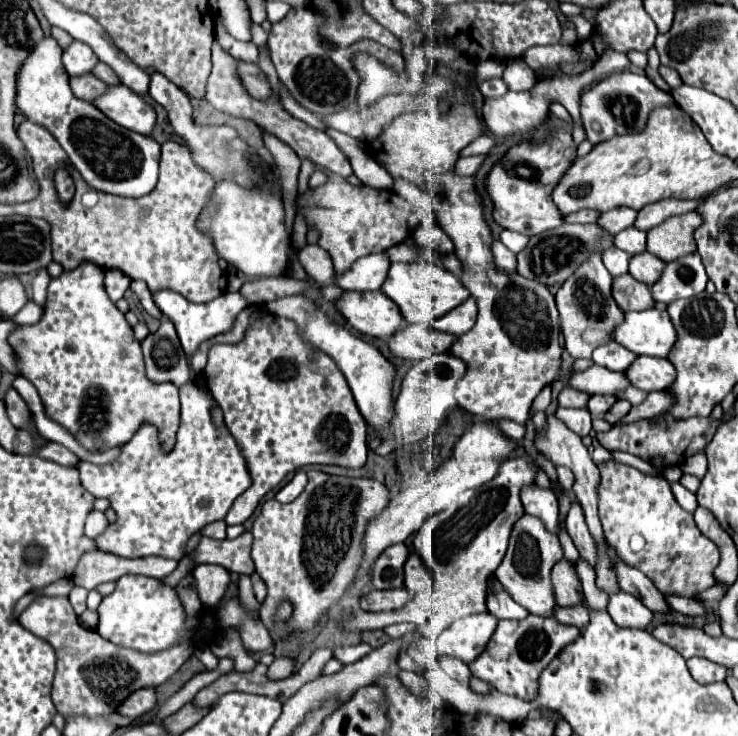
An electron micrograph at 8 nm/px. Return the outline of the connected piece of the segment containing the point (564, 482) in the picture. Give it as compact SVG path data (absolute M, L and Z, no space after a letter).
M557 467L557 481L561 483L561 487L565 489L565 491L571 491L571 487L573 487L573 473L567 469L567 467Z

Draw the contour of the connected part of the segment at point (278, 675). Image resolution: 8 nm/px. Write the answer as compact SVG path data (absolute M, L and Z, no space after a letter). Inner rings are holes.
M281 657L281 659L275 659L271 665L269 665L269 679L273 681L279 681L279 679L287 679L293 671L293 659L287 659L287 657Z

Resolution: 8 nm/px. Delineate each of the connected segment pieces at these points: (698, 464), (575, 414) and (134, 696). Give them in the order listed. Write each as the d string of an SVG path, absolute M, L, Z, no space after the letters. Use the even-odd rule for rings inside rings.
M697 453L695 457L689 457L687 463L685 463L685 473L703 479L705 473L707 473L707 457L703 453Z
M559 407L555 411L555 417L559 417L559 421L563 421L579 437L585 437L585 435L591 433L591 415L589 415L587 409L565 409L565 407Z
M151 687L147 689L137 689L137 693L131 693L123 705L119 705L119 713L131 719L145 717L155 709L155 691Z

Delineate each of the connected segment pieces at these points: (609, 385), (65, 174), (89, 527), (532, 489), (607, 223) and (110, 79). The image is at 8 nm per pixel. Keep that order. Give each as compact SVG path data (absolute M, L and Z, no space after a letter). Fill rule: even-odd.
M595 365L583 373L569 373L565 377L565 385L571 385L589 395L593 395L593 393L615 395L619 389L629 387L629 381L623 373L615 373L615 371Z
M57 169L54 174L55 187L59 200L68 205L71 203L71 197L75 195L75 185L67 169Z
M91 511L87 515L87 521L85 521L85 535L87 537L97 537L99 533L103 533L107 529L107 525L109 525L109 521L107 521L107 517L103 513Z
M527 485L521 493L521 503L525 513L537 515L545 521L547 529L557 533L557 497L551 489L541 489L539 485Z
M619 207L619 209L613 209L613 211L599 215L597 225L613 235L613 233L619 233L619 231L631 227L635 223L635 217L637 217L637 211L627 209L627 207Z
M105 63L95 65L93 75L95 75L95 77L99 77L101 81L105 81L107 85L119 85L119 77L117 77L117 75L115 75L115 71L113 71L109 65L105 65Z

